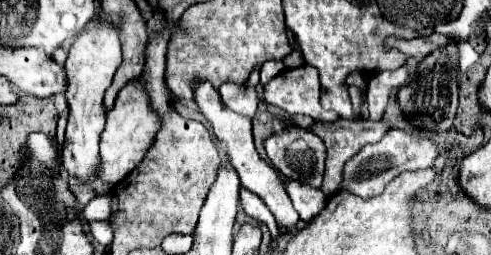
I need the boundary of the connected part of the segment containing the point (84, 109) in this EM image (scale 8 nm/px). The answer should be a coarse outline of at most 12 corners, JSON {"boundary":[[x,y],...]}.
{"boundary":[[99,17],[69,49],[63,167],[99,179],[103,93],[121,63],[119,31]]}

